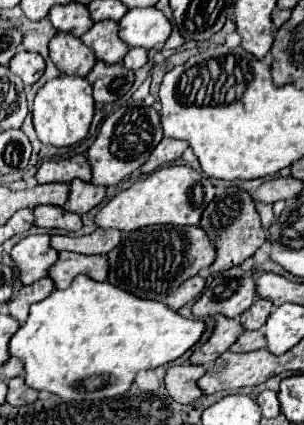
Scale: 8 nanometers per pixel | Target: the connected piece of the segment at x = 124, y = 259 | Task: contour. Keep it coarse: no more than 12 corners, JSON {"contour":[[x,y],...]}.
{"contour":[[147,226],[107,254],[109,284],[165,302],[215,262],[199,226]]}

